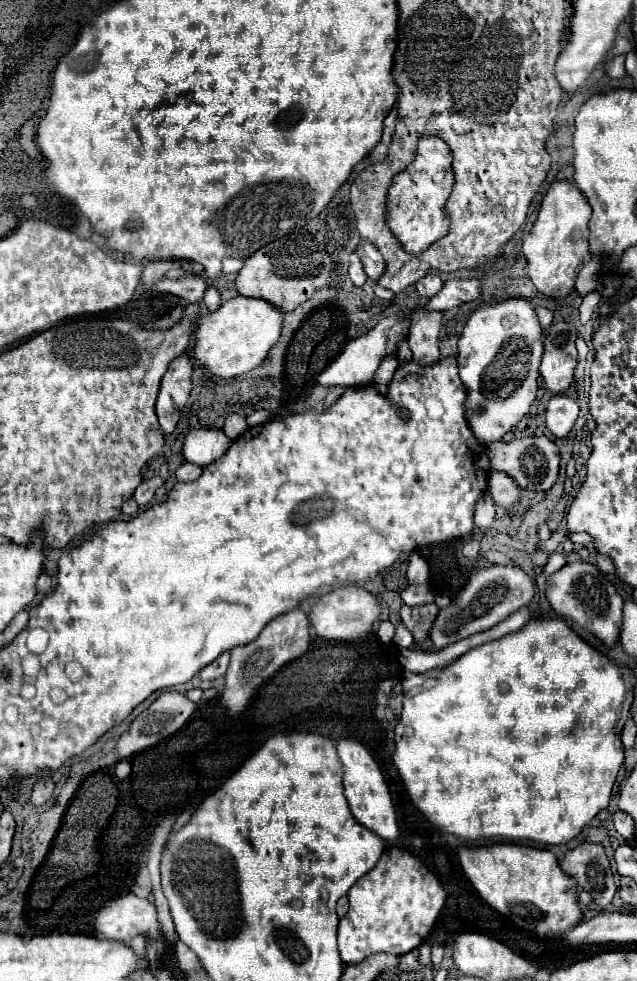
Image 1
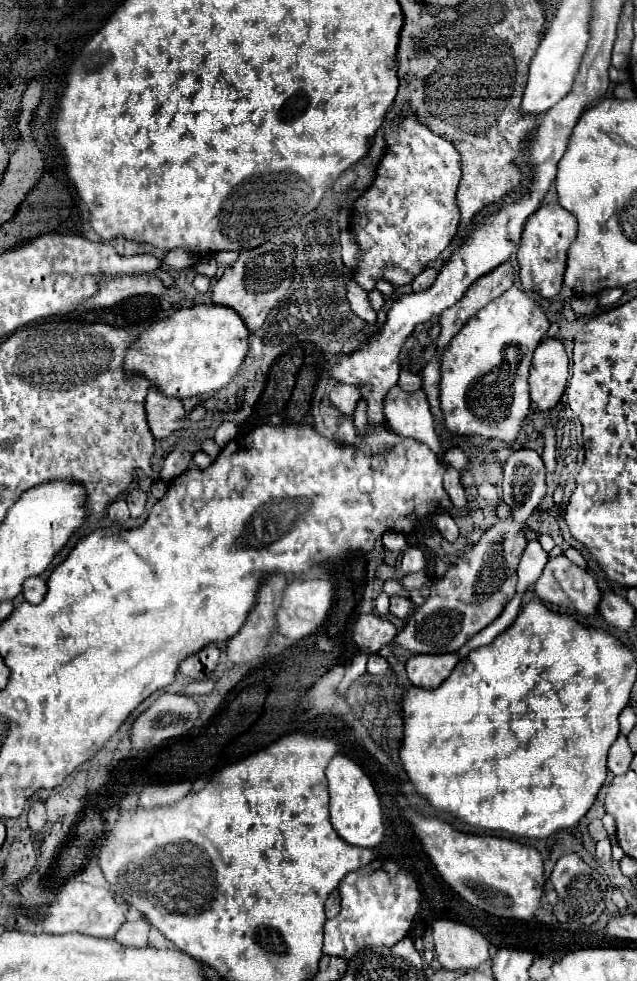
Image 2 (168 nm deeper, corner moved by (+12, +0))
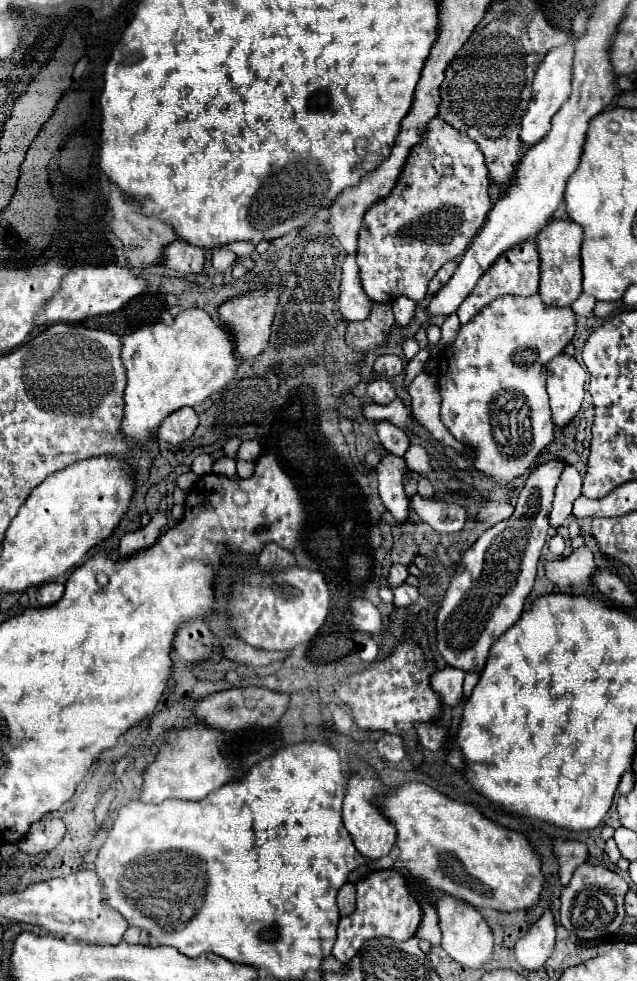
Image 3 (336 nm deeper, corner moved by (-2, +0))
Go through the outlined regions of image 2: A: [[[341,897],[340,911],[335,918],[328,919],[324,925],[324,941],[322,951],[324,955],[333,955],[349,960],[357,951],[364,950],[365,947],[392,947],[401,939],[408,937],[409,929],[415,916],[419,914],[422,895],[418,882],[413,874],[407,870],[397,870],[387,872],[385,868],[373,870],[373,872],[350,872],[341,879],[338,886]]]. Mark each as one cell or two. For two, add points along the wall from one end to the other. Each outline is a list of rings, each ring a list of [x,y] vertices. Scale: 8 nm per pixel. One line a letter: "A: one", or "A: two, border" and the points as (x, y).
A: one

